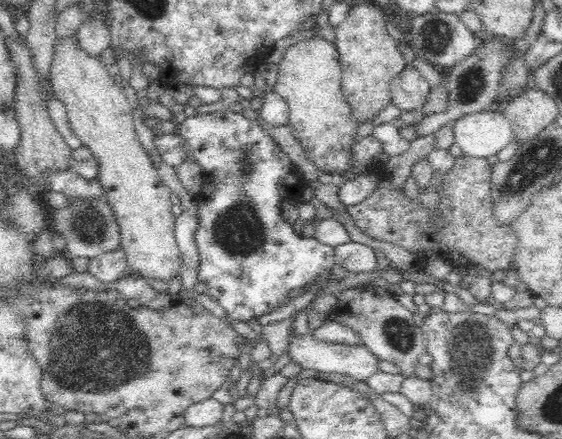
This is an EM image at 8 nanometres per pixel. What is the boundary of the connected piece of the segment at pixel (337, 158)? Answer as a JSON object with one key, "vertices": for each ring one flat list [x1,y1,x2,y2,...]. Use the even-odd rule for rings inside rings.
{"vertices":[[321,34,308,35,306,39,290,45,286,50,283,60,275,68,277,81,273,90,288,104,288,128,303,147,307,158,315,163,319,173,339,173,345,176,352,167,351,155,355,144,353,134,356,133,358,124,355,124,351,118,352,110,342,91,342,66,339,53,334,43,325,40]]}

